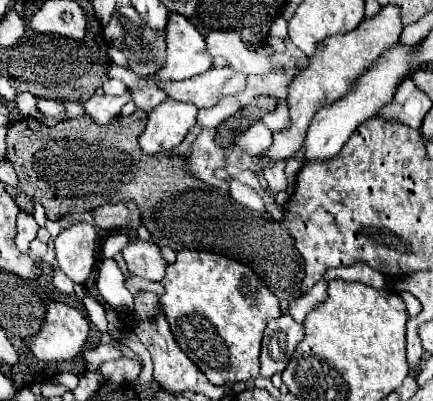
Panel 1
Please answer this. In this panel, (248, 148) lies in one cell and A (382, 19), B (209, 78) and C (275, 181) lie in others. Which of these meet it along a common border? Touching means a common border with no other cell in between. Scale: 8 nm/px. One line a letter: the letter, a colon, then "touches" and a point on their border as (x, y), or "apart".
A: touches (268, 147)
B: apart
C: apart

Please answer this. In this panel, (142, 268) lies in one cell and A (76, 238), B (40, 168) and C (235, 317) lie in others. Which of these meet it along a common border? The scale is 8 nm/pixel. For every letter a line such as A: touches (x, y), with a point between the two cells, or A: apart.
A: apart
B: touches (155, 244)
C: touches (164, 273)

